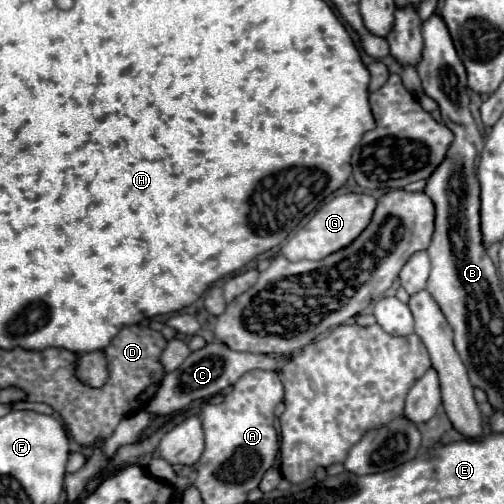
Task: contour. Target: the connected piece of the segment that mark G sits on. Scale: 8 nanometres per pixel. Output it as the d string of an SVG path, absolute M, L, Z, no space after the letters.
M341 194L329 198L311 215L306 224L299 222L287 236L287 243L281 248L283 256L287 256L289 260L323 260L331 252L345 248L369 224L375 204L377 200L369 194Z

